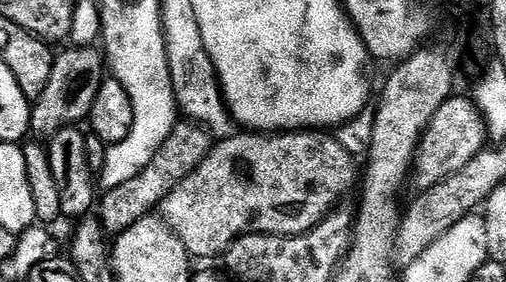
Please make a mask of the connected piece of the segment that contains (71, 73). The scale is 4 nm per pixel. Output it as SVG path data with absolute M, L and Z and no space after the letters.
M75 45L73 49L55 57L44 92L40 92L40 96L33 99L34 111L30 114L30 126L38 134L53 136L66 127L80 123L78 121L81 118L83 121L89 115L95 99L98 98L98 90L104 81L103 51L93 45Z

